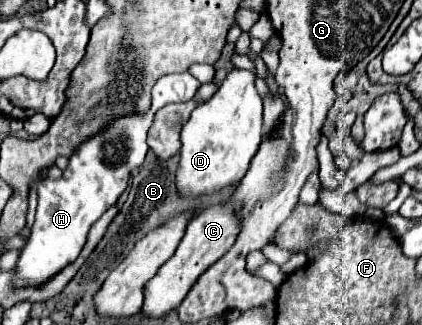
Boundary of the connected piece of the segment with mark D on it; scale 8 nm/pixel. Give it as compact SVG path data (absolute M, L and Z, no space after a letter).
M230 70L216 94L196 106L190 120L182 128L180 166L176 174L178 192L210 194L238 182L256 148L262 142L262 98L256 92L256 76L252 70Z

